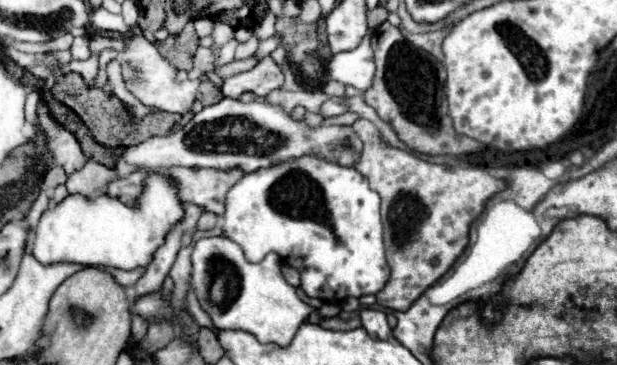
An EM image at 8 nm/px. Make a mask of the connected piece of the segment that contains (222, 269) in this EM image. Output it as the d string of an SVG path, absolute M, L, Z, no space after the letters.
M202 238L194 244L192 252L192 290L218 330L244 330L254 334L260 342L274 342L284 348L292 342L296 330L308 320L314 308L304 304L296 288L284 280L280 262L280 256L270 252L262 262L252 264L230 238Z

